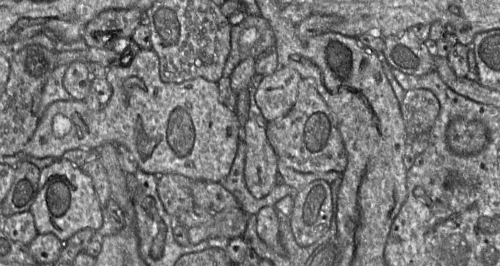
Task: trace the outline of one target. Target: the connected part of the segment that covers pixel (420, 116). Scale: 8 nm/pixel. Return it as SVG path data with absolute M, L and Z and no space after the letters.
M413 89L405 93L401 113L410 136L429 133L439 115L440 103L427 89Z

